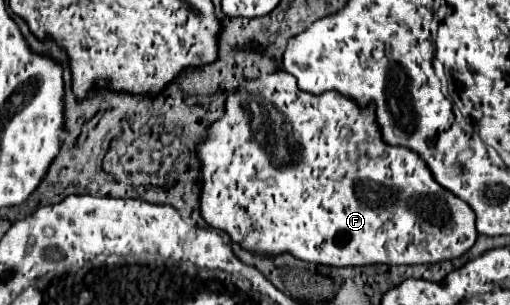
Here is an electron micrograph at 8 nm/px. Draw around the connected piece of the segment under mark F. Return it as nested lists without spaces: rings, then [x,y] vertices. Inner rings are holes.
[[[278,71],[272,75],[262,75],[254,81],[242,81],[238,85],[238,91],[228,97],[226,101],[226,115],[208,127],[206,141],[198,147],[198,159],[202,159],[202,195],[200,195],[200,211],[202,217],[216,229],[224,229],[232,241],[240,243],[244,249],[252,253],[268,253],[278,255],[282,251],[290,251],[294,257],[302,261],[322,263],[322,265],[334,265],[334,267],[356,267],[356,265],[374,265],[374,263],[386,263],[386,265],[416,265],[416,263],[440,263],[446,259],[460,257],[466,253],[476,237],[476,217],[468,203],[446,191],[442,185],[434,183],[434,177],[430,171],[426,171],[422,159],[414,155],[412,151],[406,151],[402,147],[386,147],[378,135],[378,125],[374,123],[374,113],[370,107],[358,107],[356,103],[350,103],[350,99],[342,99],[342,95],[324,93],[320,97],[306,95],[304,91],[298,91],[296,79],[290,77],[286,71]],[[426,243],[424,251],[418,251],[418,245]]]

